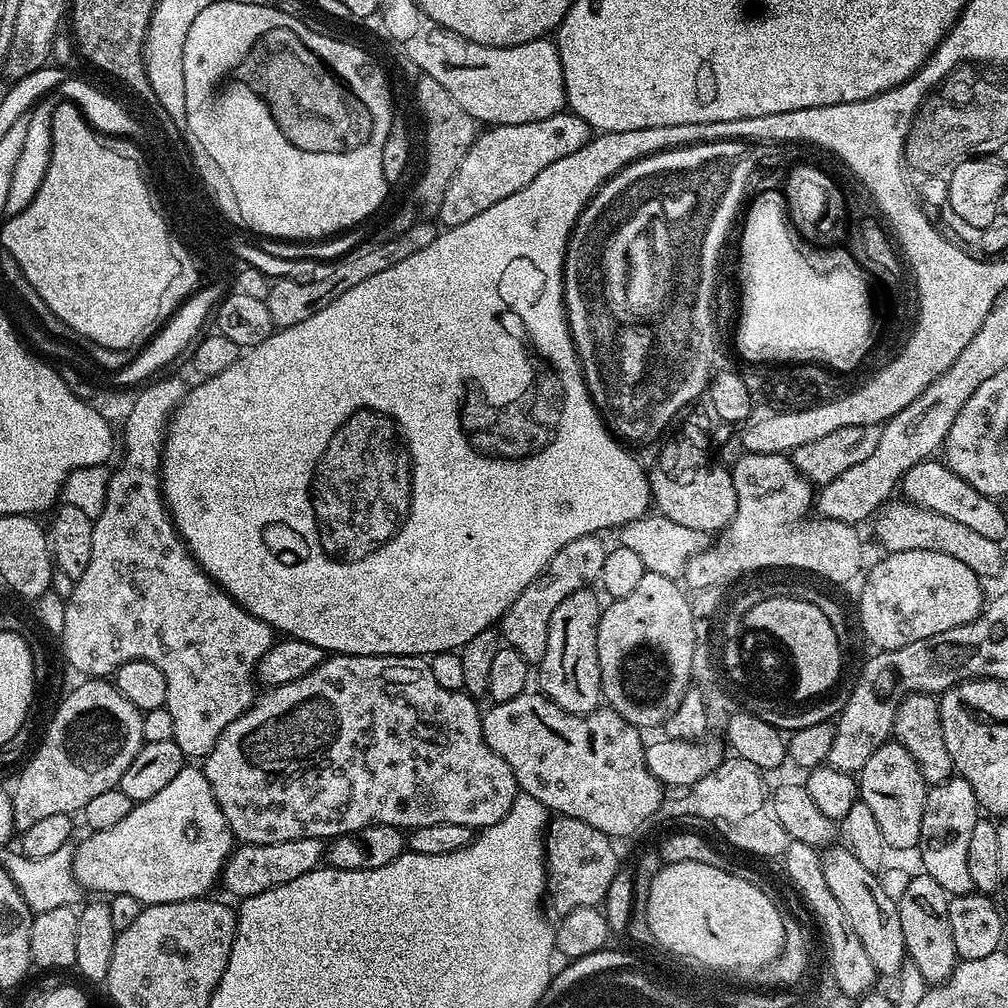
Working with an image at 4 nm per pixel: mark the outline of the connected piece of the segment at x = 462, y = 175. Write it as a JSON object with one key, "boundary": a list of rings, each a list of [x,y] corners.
{"boundary":[[[571,110],[542,118],[542,122],[497,124],[481,131],[470,150],[466,150],[466,158],[462,158],[454,178],[450,178],[450,186],[446,186],[446,198],[442,198],[438,213],[439,223],[449,229],[470,222],[474,214],[482,214],[482,210],[490,210],[494,202],[502,202],[502,198],[518,194],[522,186],[530,186],[530,182],[534,182],[546,166],[558,162],[558,158],[582,150],[593,135],[588,123]]]}

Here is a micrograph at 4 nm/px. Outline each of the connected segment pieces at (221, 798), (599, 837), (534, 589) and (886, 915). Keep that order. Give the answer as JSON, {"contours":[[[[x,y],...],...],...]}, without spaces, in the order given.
{"contours":[[[[329,655],[310,674],[298,678],[298,682],[286,682],[286,686],[269,688],[214,742],[214,746],[203,757],[202,771],[209,788],[233,837],[246,844],[273,844],[290,842],[294,838],[318,838],[328,842],[337,836],[362,830],[366,826],[394,826],[411,830],[422,826],[434,826],[434,822],[458,822],[473,830],[494,826],[512,809],[518,794],[516,779],[506,762],[490,746],[482,730],[482,708],[468,692],[451,692],[446,686],[438,686],[430,670],[428,660],[418,656],[342,656]]],[[[557,815],[547,825],[544,838],[546,896],[549,901],[552,899],[557,913],[603,905],[610,882],[622,867],[612,844],[611,837],[604,832],[594,830],[594,826],[586,826],[586,822],[572,816]]],[[[599,535],[583,536],[574,538],[574,542],[563,544],[562,550],[558,550],[554,558],[550,558],[542,574],[538,574],[538,578],[534,578],[534,582],[530,582],[530,586],[526,586],[526,590],[522,590],[522,594],[518,594],[518,598],[514,598],[514,602],[505,610],[498,624],[503,643],[518,650],[518,654],[522,654],[522,658],[526,658],[529,665],[539,665],[546,654],[550,618],[554,610],[558,610],[558,605],[565,598],[570,598],[570,594],[595,585],[599,581],[602,565],[606,562],[609,550],[609,545],[603,544],[600,540],[603,539]]],[[[828,846],[820,852],[822,874],[830,891],[842,906],[846,914],[846,922],[858,934],[858,942],[866,946],[866,954],[870,962],[874,962],[877,973],[881,977],[895,977],[906,963],[904,939],[902,938],[902,921],[898,919],[896,901],[889,898],[886,890],[882,890],[882,882],[877,873],[866,870],[855,858],[852,849],[847,846]]]]}

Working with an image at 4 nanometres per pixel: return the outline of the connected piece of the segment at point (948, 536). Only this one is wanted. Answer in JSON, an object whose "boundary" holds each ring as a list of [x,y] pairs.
{"boundary":[[[903,498],[896,499],[885,503],[874,516],[876,540],[884,547],[885,553],[934,550],[938,554],[950,554],[950,558],[966,562],[966,566],[970,566],[970,570],[974,570],[981,578],[996,576],[1003,570],[1004,552],[997,541],[982,538],[982,534],[970,530],[970,526],[962,526],[962,522],[954,522],[954,518],[946,518],[946,514],[934,514],[934,510],[919,508],[917,504],[909,504]]]}

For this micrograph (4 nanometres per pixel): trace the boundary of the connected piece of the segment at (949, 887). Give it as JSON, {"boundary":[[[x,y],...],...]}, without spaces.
{"boundary":[[[953,775],[941,784],[929,787],[922,810],[922,834],[918,845],[924,863],[923,875],[934,878],[934,882],[938,882],[938,886],[945,888],[952,896],[965,896],[973,891],[966,849],[970,847],[970,837],[981,816],[982,809],[970,782],[960,775]]]}

